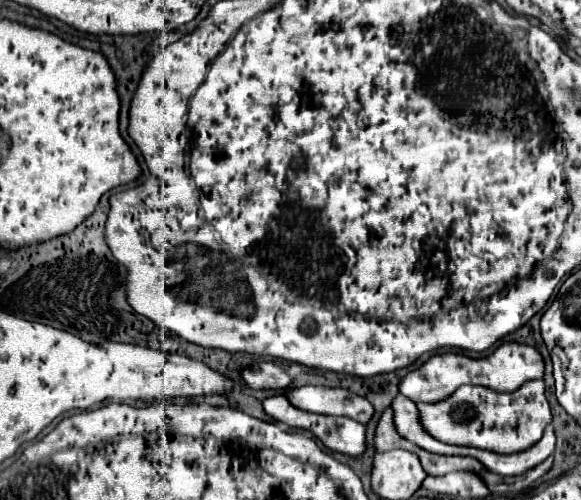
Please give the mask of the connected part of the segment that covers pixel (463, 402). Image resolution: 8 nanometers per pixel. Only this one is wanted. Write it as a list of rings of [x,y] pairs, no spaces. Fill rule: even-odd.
[[[532,380],[514,392],[496,392],[484,386],[460,386],[456,394],[444,402],[418,404],[424,430],[444,444],[474,446],[500,454],[514,454],[528,450],[540,438],[544,428],[552,422],[550,404],[544,394],[544,380]]]

